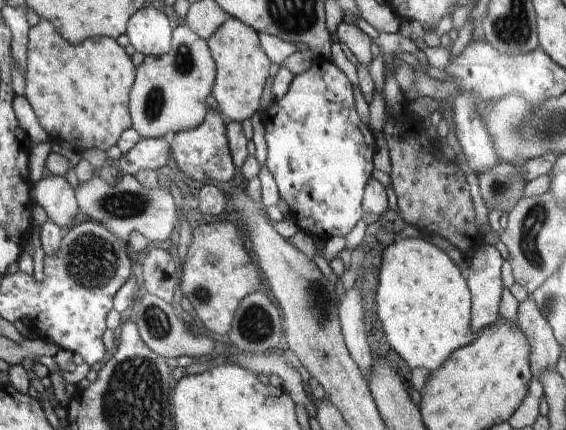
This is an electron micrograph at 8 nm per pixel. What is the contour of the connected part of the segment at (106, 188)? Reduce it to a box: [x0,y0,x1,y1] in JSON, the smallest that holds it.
[75,174,177,244]

